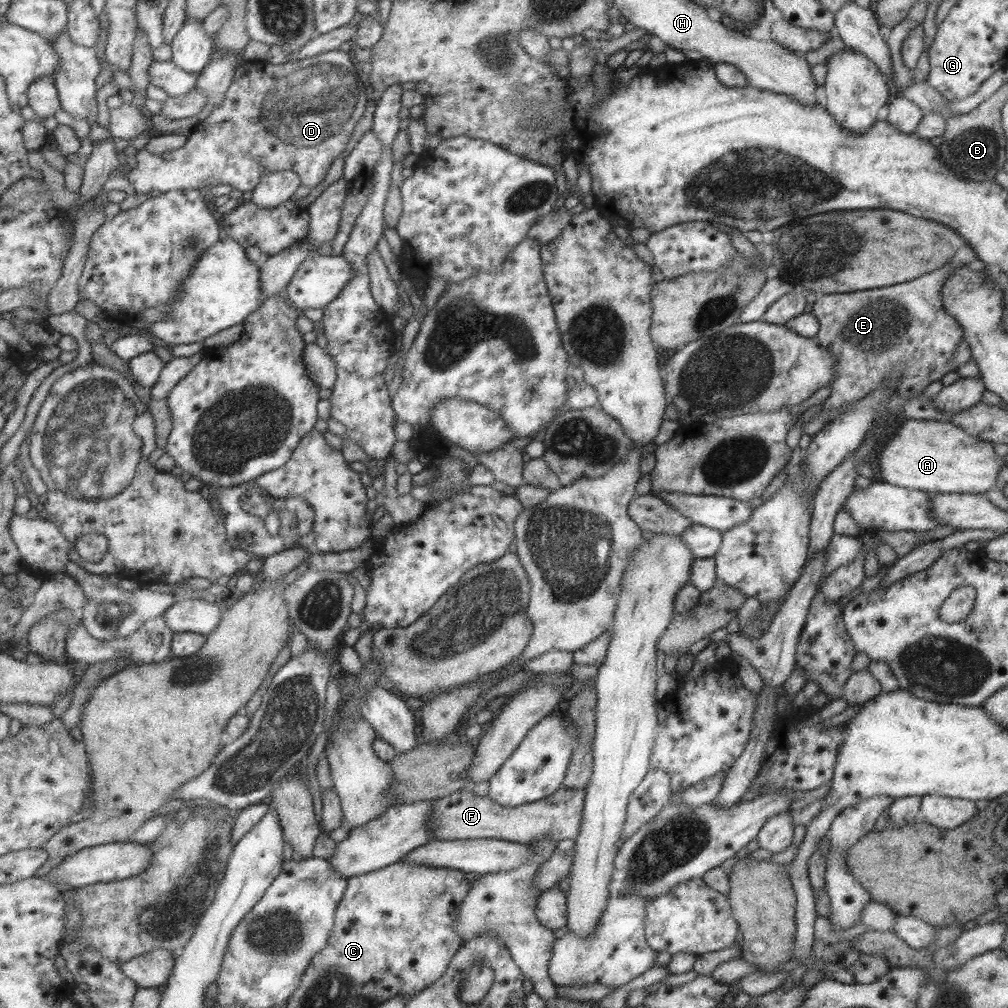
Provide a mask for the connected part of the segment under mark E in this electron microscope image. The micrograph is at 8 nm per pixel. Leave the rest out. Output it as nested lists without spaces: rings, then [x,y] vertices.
[[[941,265],[933,269],[933,272],[927,272],[905,284],[845,294],[823,294],[812,303],[810,313],[819,323],[813,339],[821,348],[828,350],[831,356],[837,358],[834,364],[836,371],[830,380],[831,392],[822,402],[823,408],[832,409],[843,403],[859,401],[868,392],[882,385],[882,380],[888,376],[890,368],[890,376],[894,376],[890,378],[890,382],[903,397],[911,395],[911,392],[921,392],[930,382],[940,380],[944,374],[954,370],[952,356],[963,341],[962,330],[957,321],[943,309],[940,297],[945,275],[949,275],[952,270],[948,265]]]

